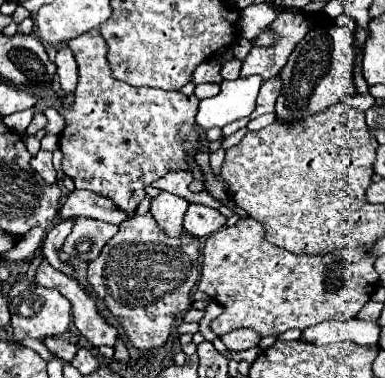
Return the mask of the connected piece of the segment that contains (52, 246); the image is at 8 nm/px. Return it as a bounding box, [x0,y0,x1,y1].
[43,221,75,277]

